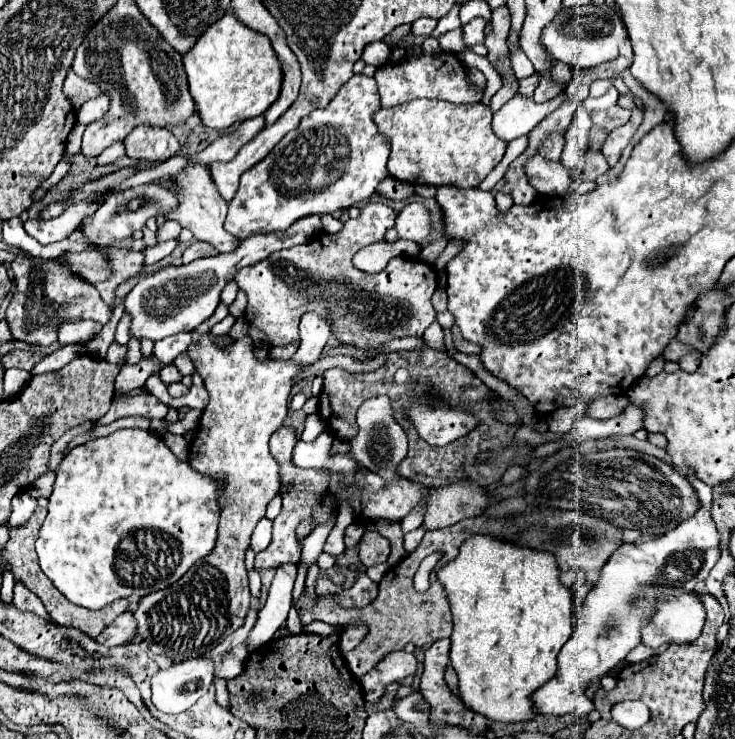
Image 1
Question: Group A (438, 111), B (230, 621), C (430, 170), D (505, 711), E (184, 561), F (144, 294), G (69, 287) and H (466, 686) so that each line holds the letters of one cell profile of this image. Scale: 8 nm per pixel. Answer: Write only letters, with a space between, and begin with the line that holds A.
A C
B
D H
E
F
G

